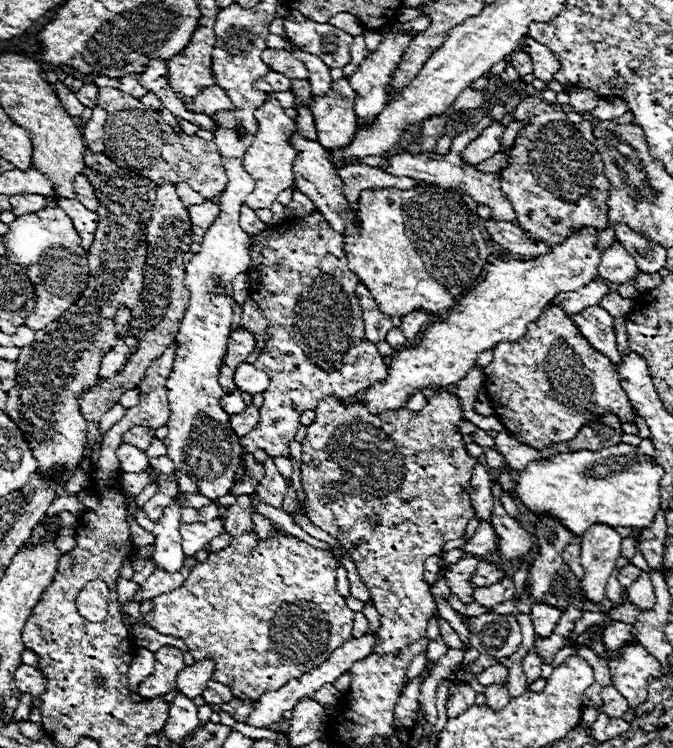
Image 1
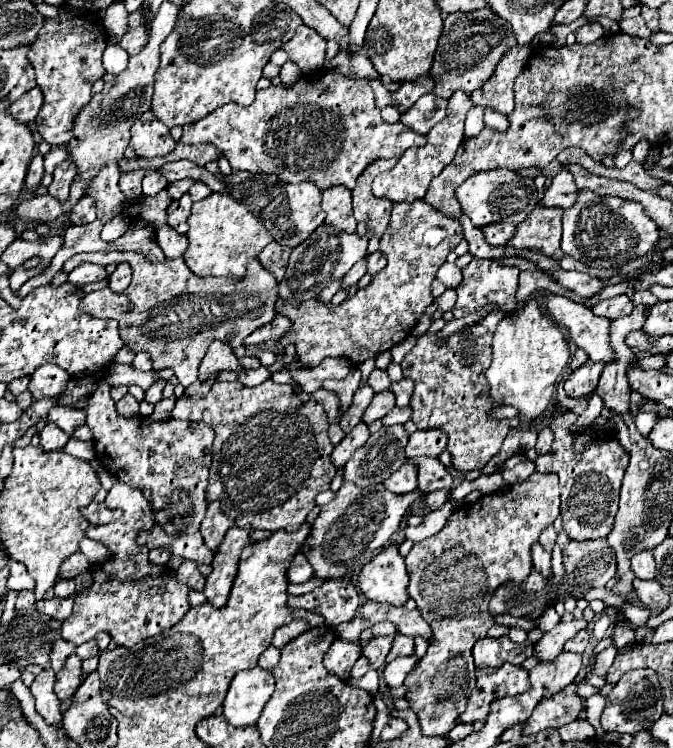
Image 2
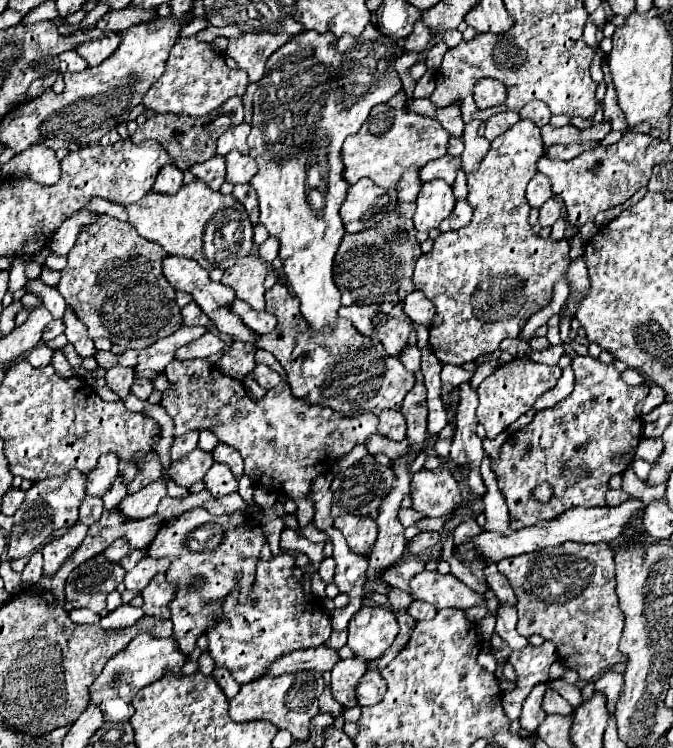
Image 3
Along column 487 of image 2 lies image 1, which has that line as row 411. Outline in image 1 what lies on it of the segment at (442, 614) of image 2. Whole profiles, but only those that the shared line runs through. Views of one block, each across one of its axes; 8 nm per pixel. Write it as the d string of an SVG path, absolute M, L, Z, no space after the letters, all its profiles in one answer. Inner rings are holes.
M548 306L536 322L528 324L528 332L520 340L500 342L492 352L494 360L484 368L484 390L494 414L506 422L506 432L522 444L540 450L552 442L568 442L600 412L612 412L622 422L634 424L634 412L620 386L616 366L590 346L560 306Z

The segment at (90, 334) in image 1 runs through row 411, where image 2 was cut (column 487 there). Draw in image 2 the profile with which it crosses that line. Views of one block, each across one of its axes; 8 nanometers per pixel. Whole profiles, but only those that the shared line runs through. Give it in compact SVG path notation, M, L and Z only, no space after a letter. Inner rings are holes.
M488 6L468 14L448 14L430 70L436 78L434 94L440 98L450 98L456 90L472 94L494 74L496 64L514 44L516 38L510 24L502 20L496 12L492 12L492 8Z

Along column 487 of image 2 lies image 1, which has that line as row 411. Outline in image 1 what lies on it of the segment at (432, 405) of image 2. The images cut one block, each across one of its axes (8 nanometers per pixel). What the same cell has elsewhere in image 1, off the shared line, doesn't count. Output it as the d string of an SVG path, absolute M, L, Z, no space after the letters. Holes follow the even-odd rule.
M436 392L430 398L430 404L426 404L422 410L408 410L408 408L398 408L392 412L380 412L376 416L372 416L368 412L368 408L364 408L364 404L348 404L344 406L340 398L336 396L326 396L324 400L320 400L318 408L316 408L316 420L308 426L308 434L302 440L302 466L300 466L300 482L302 482L302 490L306 494L306 510L308 510L308 518L312 520L312 524L320 526L324 532L328 532L330 536L334 536L338 542L342 542L342 546L346 548L346 552L350 554L360 580L364 582L364 586L370 590L372 594L372 602L376 604L376 610L380 612L380 640L378 646L374 648L376 654L386 654L386 652L394 652L404 648L410 642L416 642L420 636L426 634L426 626L428 626L428 618L432 612L436 612L436 602L432 598L432 594L428 592L430 586L424 582L424 560L440 554L444 542L454 540L454 538L462 538L466 524L474 518L474 506L468 494L470 488L470 478L474 472L474 466L480 464L478 458L468 456L466 452L466 444L462 442L462 434L458 434L458 424L464 422L464 414L462 414L462 406L460 400L450 394L450 392ZM370 518L378 518L380 520L380 528L376 528L374 524L370 524Z

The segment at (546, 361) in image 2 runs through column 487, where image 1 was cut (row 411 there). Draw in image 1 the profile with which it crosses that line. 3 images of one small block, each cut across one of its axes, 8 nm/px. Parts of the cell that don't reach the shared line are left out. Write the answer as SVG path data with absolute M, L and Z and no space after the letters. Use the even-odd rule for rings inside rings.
M582 228L582 230L572 230L570 236L562 242L550 248L548 254L536 256L536 260L494 260L488 264L486 278L466 296L458 300L458 304L452 308L450 316L442 322L430 324L428 330L424 332L420 344L410 350L400 350L392 356L388 364L388 378L384 382L372 384L368 390L358 392L354 398L356 400L366 400L368 410L372 414L378 414L380 410L396 410L406 406L408 398L416 394L418 390L440 390L444 386L456 384L462 380L468 370L474 366L476 356L484 350L492 350L498 342L514 342L526 334L526 326L534 322L542 310L550 304L550 300L560 294L560 292L570 292L578 290L580 286L596 280L596 268L600 262L600 256L604 250L598 248L598 230L596 228Z

